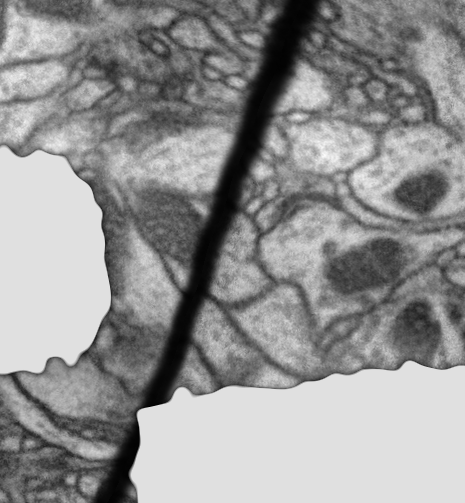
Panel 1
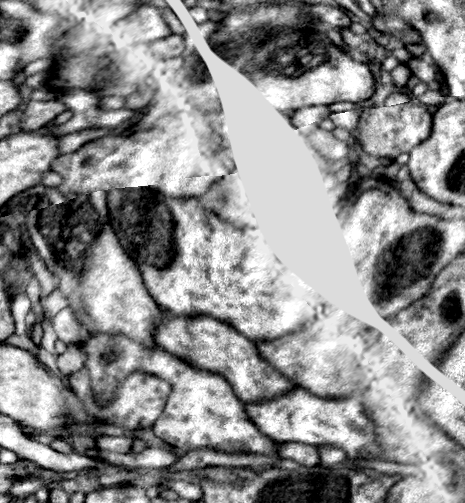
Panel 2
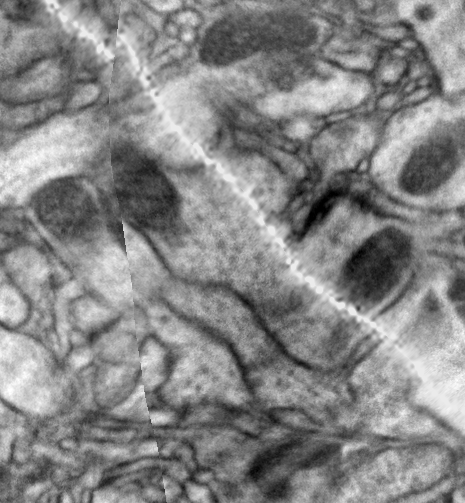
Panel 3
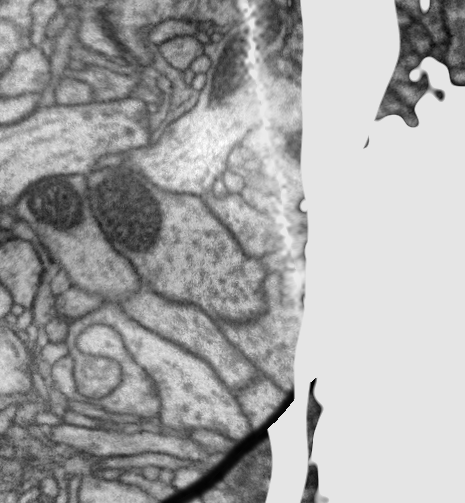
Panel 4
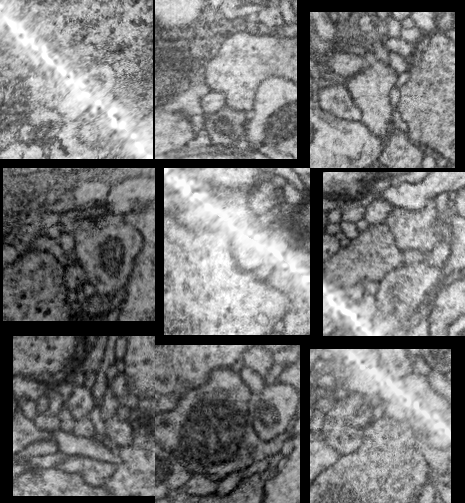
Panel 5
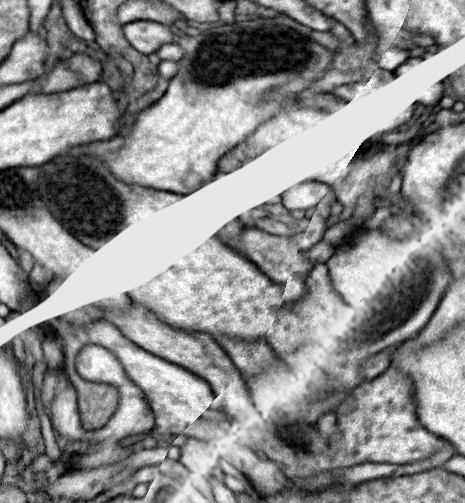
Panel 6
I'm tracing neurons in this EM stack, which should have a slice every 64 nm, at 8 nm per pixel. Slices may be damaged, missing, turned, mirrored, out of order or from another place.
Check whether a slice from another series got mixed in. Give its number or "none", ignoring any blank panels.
5

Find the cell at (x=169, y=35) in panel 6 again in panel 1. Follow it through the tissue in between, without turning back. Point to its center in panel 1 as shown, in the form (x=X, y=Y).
(x=190, y=32)

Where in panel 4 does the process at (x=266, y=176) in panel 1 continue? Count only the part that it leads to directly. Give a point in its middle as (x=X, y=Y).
(x=254, y=197)

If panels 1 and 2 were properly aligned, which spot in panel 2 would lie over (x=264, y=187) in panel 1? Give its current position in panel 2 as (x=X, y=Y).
(x=337, y=167)

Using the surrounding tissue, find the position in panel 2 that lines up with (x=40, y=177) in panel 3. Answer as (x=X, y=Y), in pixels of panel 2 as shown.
(x=3, y=188)

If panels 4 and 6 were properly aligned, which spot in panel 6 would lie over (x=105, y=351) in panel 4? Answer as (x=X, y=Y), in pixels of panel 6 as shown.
(x=106, y=376)

